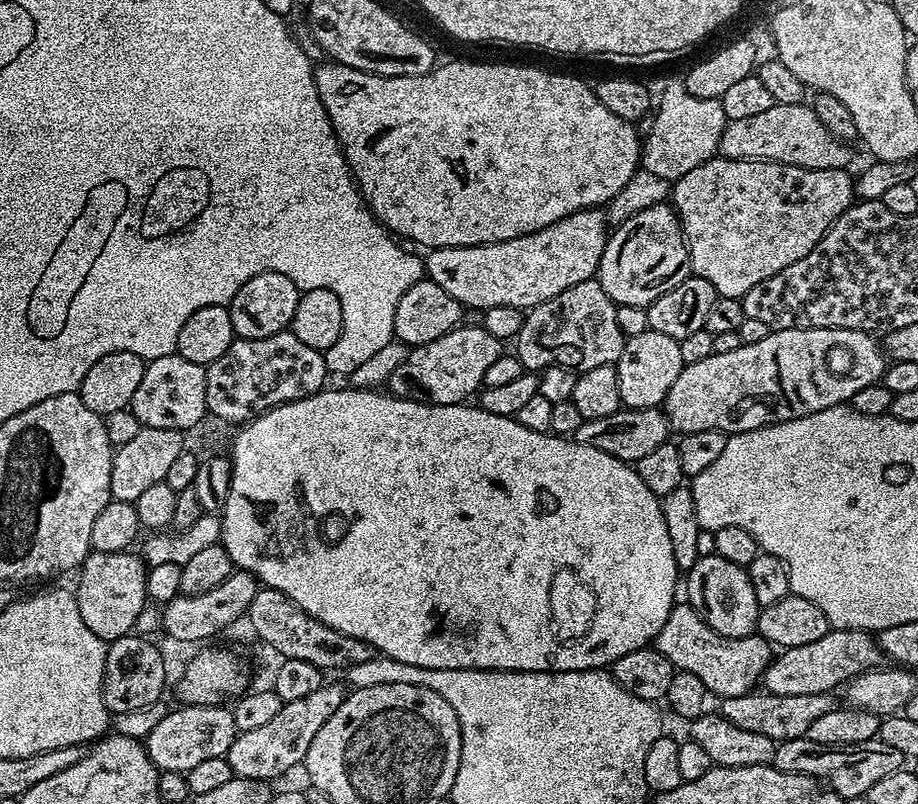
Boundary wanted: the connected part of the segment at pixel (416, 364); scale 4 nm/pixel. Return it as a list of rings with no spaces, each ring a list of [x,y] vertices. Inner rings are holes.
[[[461,326],[450,334],[442,334],[442,338],[434,338],[434,342],[426,342],[417,348],[409,347],[406,362],[402,362],[402,366],[398,366],[394,374],[390,374],[386,388],[391,395],[401,396],[407,400],[422,400],[426,404],[463,404],[481,391],[486,369],[498,357],[505,355],[505,352],[503,342],[494,333],[487,332],[484,328]]]

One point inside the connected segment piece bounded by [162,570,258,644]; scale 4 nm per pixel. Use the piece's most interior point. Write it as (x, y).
(189, 618)

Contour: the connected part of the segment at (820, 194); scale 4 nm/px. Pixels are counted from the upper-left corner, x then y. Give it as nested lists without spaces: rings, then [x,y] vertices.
[[[713,158],[702,162],[700,166],[695,166],[688,174],[684,174],[671,185],[670,203],[676,209],[677,216],[680,217],[680,225],[684,228],[684,241],[688,244],[688,266],[693,276],[706,278],[710,286],[714,286],[717,296],[726,298],[741,299],[758,286],[758,282],[766,282],[774,274],[786,270],[786,266],[794,266],[798,258],[806,258],[814,246],[830,230],[830,226],[844,211],[851,206],[856,196],[856,186],[854,176],[851,171],[842,168],[831,168],[830,170],[814,170],[813,168],[799,168],[789,164],[776,164],[773,160],[726,160],[723,158]]]

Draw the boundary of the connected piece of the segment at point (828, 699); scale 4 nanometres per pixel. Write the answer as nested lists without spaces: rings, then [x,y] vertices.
[[[763,690],[747,692],[746,694],[738,694],[737,696],[725,696],[719,701],[719,715],[724,716],[730,722],[734,722],[734,726],[740,726],[742,730],[754,730],[754,734],[766,734],[766,738],[775,740],[793,740],[794,738],[802,738],[807,736],[811,724],[822,718],[822,714],[830,714],[830,710],[834,707],[833,697],[827,692],[822,694],[786,694],[785,696],[770,696]]]

